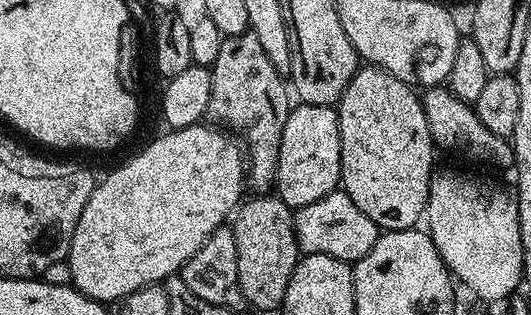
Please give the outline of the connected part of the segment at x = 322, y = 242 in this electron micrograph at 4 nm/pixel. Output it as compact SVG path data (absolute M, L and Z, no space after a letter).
M341 190L329 192L320 202L312 202L312 206L297 209L294 214L294 229L298 239L299 253L311 256L312 254L328 254L337 260L356 262L376 246L380 230L352 198Z

